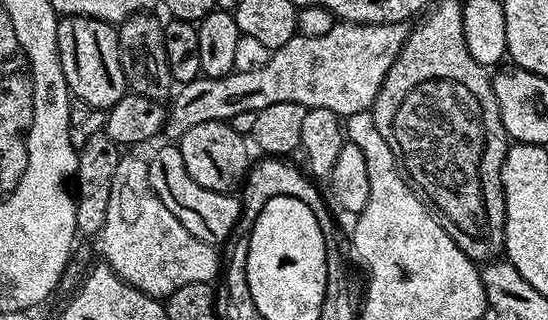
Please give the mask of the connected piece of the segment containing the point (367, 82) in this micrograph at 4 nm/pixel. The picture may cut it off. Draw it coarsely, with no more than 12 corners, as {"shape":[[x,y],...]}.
{"shape":[[336,23],[244,73],[200,75],[166,110],[178,139],[286,101],[368,112],[408,26]]}

